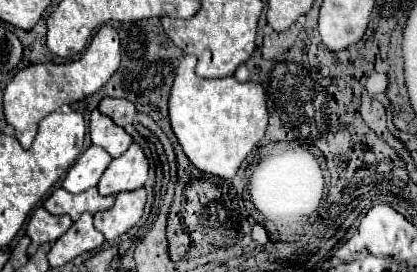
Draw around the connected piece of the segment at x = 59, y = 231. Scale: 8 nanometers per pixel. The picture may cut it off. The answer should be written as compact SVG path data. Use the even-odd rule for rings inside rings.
M42 206L36 208L26 226L26 234L32 240L28 246L28 256L32 256L40 244L58 240L70 226L72 226L72 220L68 216L54 216L54 214L48 214Z

